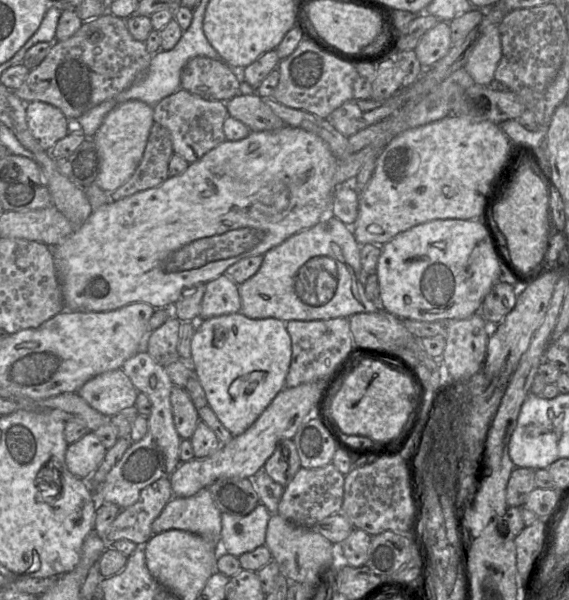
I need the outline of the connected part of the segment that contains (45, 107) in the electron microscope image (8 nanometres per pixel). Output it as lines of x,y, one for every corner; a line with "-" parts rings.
42,101
26,103
26,119
31,135
46,151
74,128
59,108

